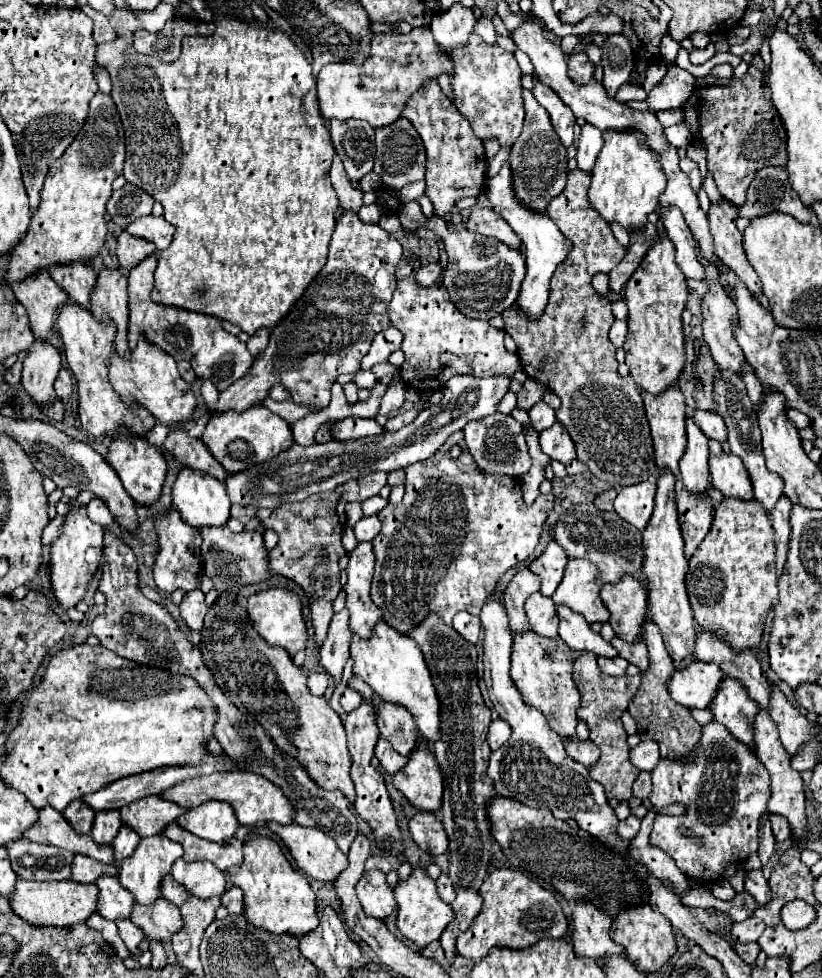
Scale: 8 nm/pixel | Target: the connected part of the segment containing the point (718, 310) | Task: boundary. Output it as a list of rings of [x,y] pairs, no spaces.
[[[700,257],[700,261],[706,267],[706,279],[704,281],[710,287],[710,293],[702,299],[702,317],[704,317],[702,331],[704,331],[704,341],[708,343],[708,347],[712,351],[712,357],[714,357],[714,361],[716,361],[716,365],[720,369],[724,369],[724,371],[726,369],[732,369],[734,373],[738,373],[740,371],[740,365],[744,363],[744,353],[738,347],[738,343],[734,339],[734,333],[732,333],[732,319],[736,317],[736,305],[730,301],[730,297],[724,293],[722,285],[718,283],[718,279],[716,279],[716,267],[712,267],[702,257]]]

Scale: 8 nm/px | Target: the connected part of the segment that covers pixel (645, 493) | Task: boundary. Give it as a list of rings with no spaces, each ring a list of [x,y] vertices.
[[[650,481],[622,487],[618,491],[618,497],[614,499],[614,511],[624,521],[642,531],[654,509],[654,493],[656,493],[656,483]]]

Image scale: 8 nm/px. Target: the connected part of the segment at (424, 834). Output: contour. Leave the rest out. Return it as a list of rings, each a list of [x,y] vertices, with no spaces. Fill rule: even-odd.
[[[418,813],[410,819],[410,835],[422,851],[436,855],[448,853],[448,835],[434,813]]]

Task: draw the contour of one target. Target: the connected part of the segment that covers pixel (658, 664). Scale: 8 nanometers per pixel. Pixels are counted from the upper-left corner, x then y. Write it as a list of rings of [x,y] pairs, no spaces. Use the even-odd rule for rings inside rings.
[[[646,619],[642,625],[644,633],[644,643],[648,645],[648,653],[650,653],[650,665],[648,669],[642,673],[642,685],[638,689],[638,693],[632,697],[630,705],[628,705],[628,713],[632,713],[634,721],[638,723],[638,735],[640,739],[652,739],[660,745],[660,753],[664,757],[686,757],[694,745],[700,741],[700,723],[696,723],[690,715],[688,709],[684,709],[682,705],[676,705],[676,701],[672,701],[666,681],[672,675],[672,659],[662,643],[660,631],[656,629],[656,623]]]

